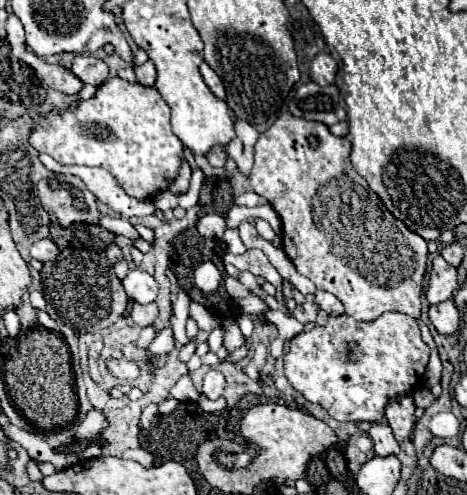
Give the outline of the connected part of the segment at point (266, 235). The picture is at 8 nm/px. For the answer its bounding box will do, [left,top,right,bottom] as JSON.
[256,218,276,240]

